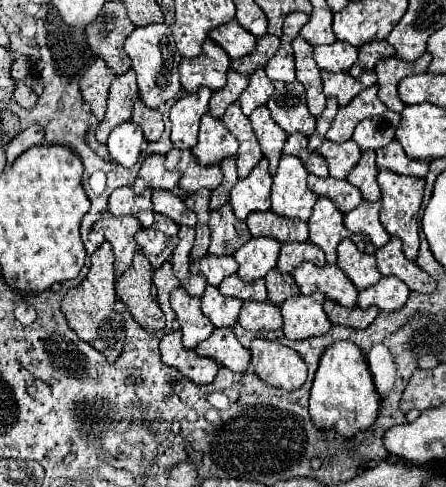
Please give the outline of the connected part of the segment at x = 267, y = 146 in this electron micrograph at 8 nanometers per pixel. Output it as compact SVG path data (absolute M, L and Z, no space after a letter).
M265 105L255 109L249 119L251 119L251 125L253 125L255 137L257 137L259 145L261 145L261 151L269 159L269 175L273 177L277 173L283 143L287 141L289 135L281 127L277 127L277 123L271 119L269 109Z

